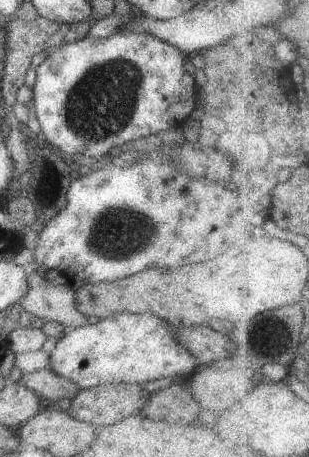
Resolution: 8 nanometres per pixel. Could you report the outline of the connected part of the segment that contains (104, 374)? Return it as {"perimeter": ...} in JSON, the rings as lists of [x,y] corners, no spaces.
{"perimeter":[[[118,312],[97,323],[64,331],[50,350],[48,367],[79,388],[102,384],[140,384],[163,377],[188,375],[199,368],[197,359],[179,342],[165,318],[155,314]]]}

